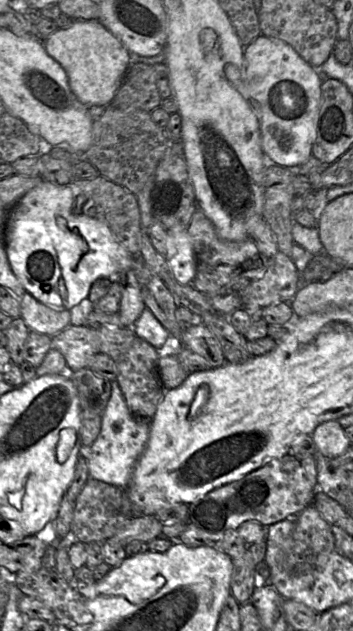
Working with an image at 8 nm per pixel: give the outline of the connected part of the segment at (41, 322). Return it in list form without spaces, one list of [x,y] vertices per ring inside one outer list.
[[[30,293],[21,298],[21,317],[30,330],[54,336],[72,323],[70,310],[55,310],[41,303]]]

